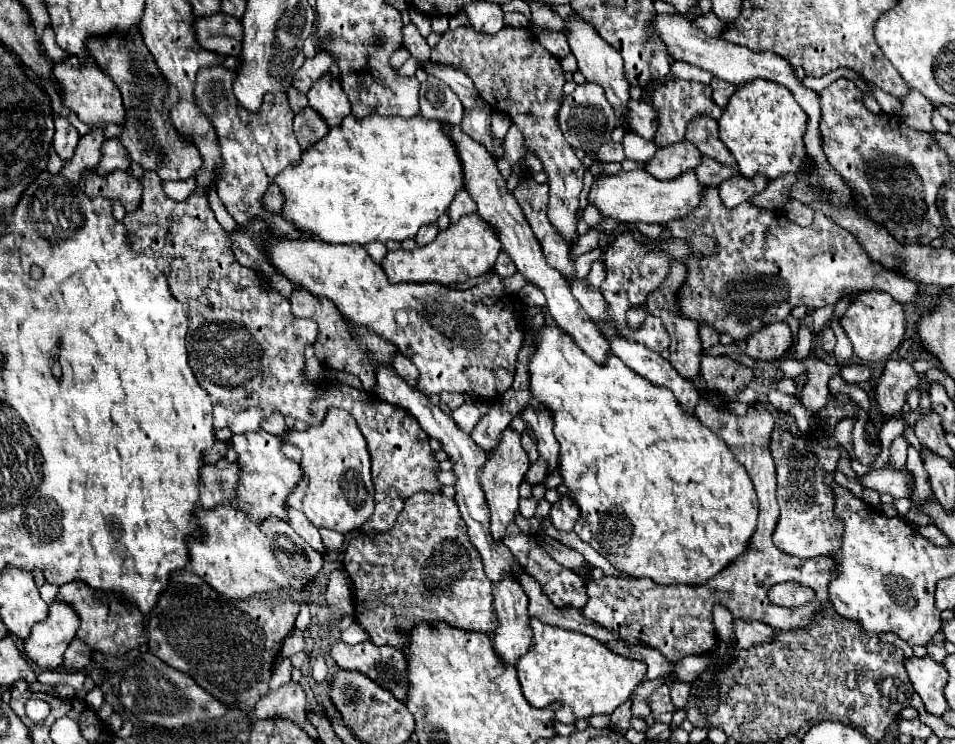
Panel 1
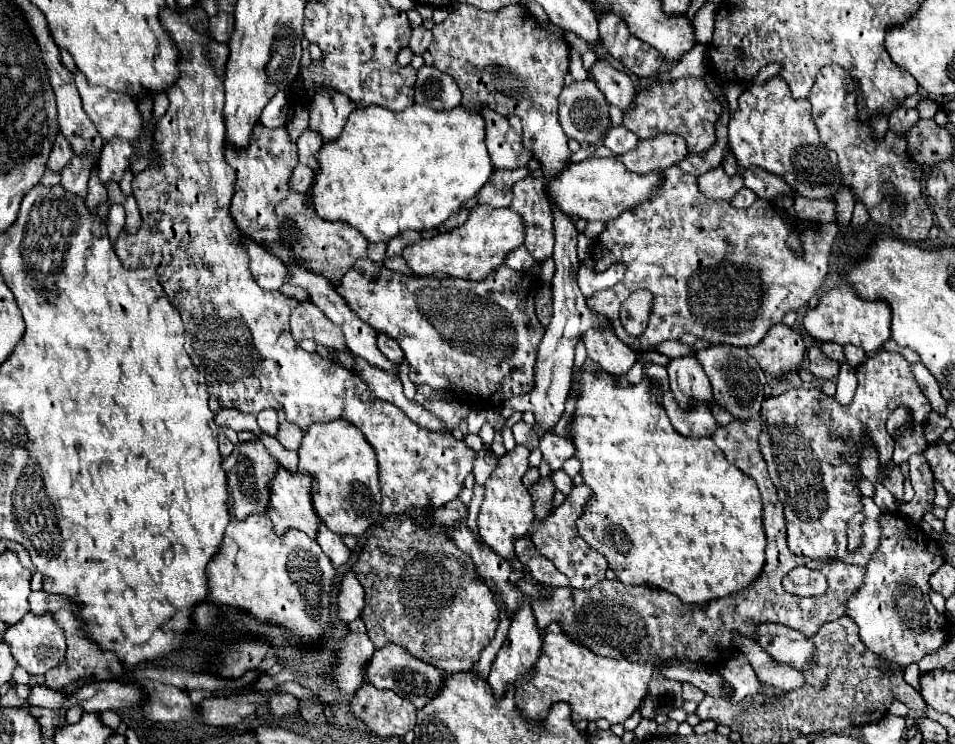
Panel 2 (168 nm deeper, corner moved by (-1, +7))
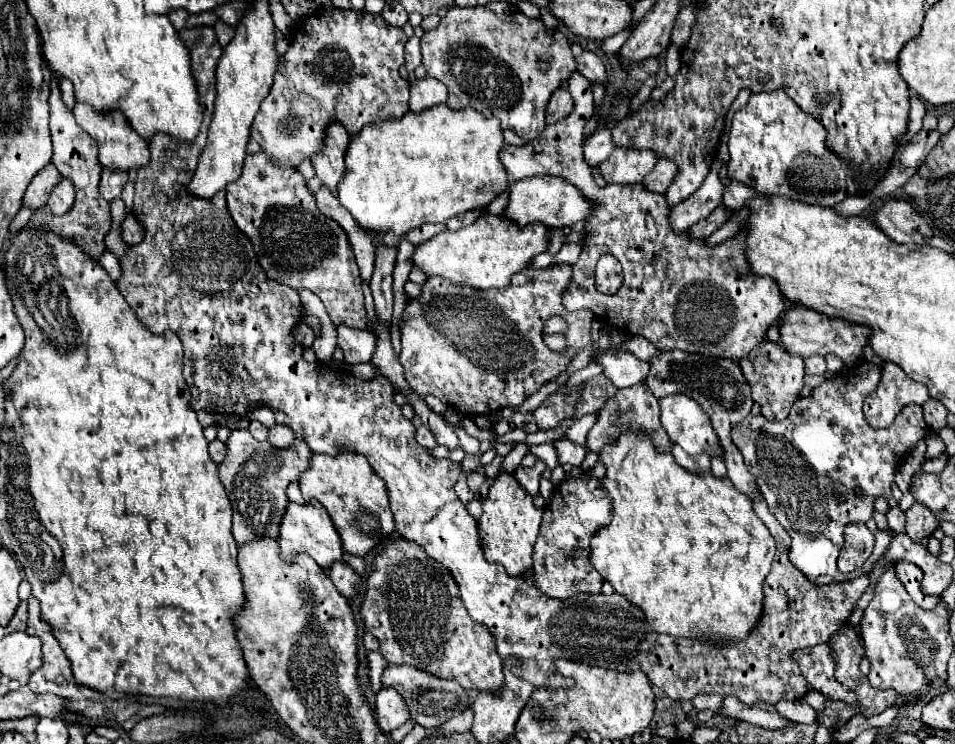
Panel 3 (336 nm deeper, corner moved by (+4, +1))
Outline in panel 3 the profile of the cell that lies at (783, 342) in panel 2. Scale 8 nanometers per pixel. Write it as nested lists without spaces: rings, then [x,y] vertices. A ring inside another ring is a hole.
[[[762,341],[754,359],[742,359],[740,367],[744,377],[752,385],[752,399],[762,405],[762,415],[770,421],[782,421],[788,417],[792,403],[798,399],[804,387],[804,361],[798,355],[786,353],[780,343]]]

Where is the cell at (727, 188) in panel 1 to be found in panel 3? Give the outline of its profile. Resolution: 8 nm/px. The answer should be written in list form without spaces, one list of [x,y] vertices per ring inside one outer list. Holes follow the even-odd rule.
[[[723,134],[720,139],[720,147],[717,150],[716,162],[710,167],[710,173],[706,175],[704,183],[696,189],[696,193],[692,193],[690,197],[686,197],[686,201],[678,203],[670,215],[670,223],[674,225],[674,229],[684,231],[690,225],[706,219],[716,207],[722,205],[722,195],[726,185],[720,181],[719,170],[722,166],[727,165],[730,156],[728,151],[728,134]]]

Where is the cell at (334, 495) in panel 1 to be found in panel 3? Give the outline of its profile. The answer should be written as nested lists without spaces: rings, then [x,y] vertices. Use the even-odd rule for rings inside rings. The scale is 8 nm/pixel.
[[[342,449],[338,455],[314,453],[314,457],[310,457],[310,469],[298,477],[298,483],[304,497],[314,497],[326,507],[346,551],[364,557],[378,541],[394,531],[386,485],[370,469],[366,457],[350,453],[348,449]]]

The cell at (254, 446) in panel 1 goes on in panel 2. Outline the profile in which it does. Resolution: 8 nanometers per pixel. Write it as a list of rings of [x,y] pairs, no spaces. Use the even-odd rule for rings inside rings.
[[[279,467],[279,475],[271,481],[271,507],[267,509],[267,517],[277,535],[283,535],[289,529],[299,529],[315,539],[321,519],[311,501],[311,481],[309,475],[291,475]]]

